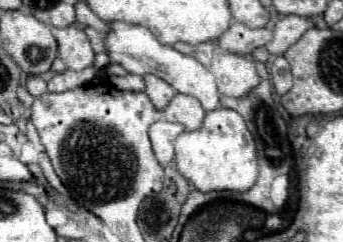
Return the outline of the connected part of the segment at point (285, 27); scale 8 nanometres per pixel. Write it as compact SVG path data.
M283 16L275 28L273 28L273 38L271 42L265 46L269 50L269 54L285 54L289 46L293 46L305 30L313 28L313 22L307 20L307 18L301 18L301 16Z

